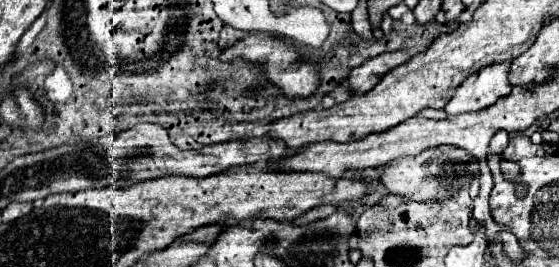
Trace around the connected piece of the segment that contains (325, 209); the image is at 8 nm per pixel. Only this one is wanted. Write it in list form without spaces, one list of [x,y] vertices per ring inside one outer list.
[[[321,204],[321,206],[311,208],[311,210],[309,210],[309,212],[305,212],[303,216],[295,218],[295,220],[293,220],[293,224],[295,224],[295,226],[303,226],[303,224],[309,224],[309,222],[315,222],[315,220],[327,218],[327,216],[329,216],[329,214],[333,214],[333,212],[337,212],[337,206],[333,206],[333,204]]]

